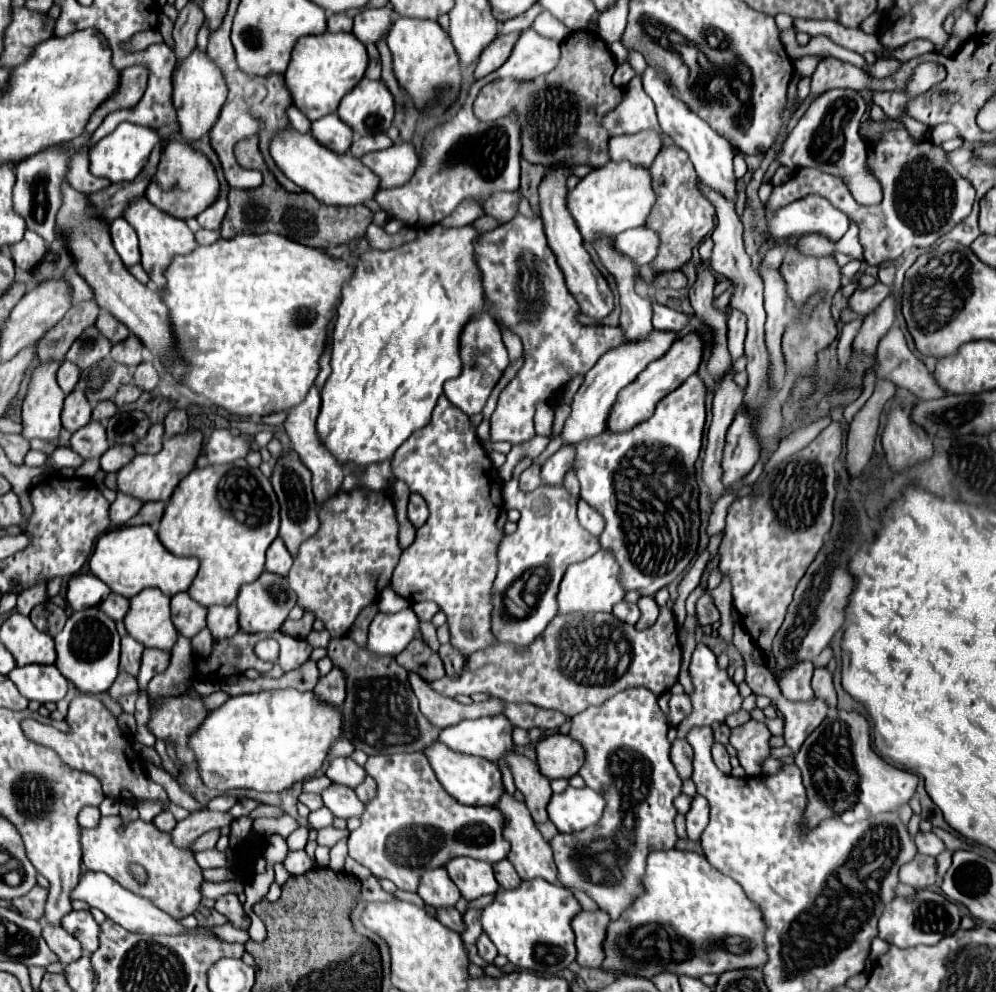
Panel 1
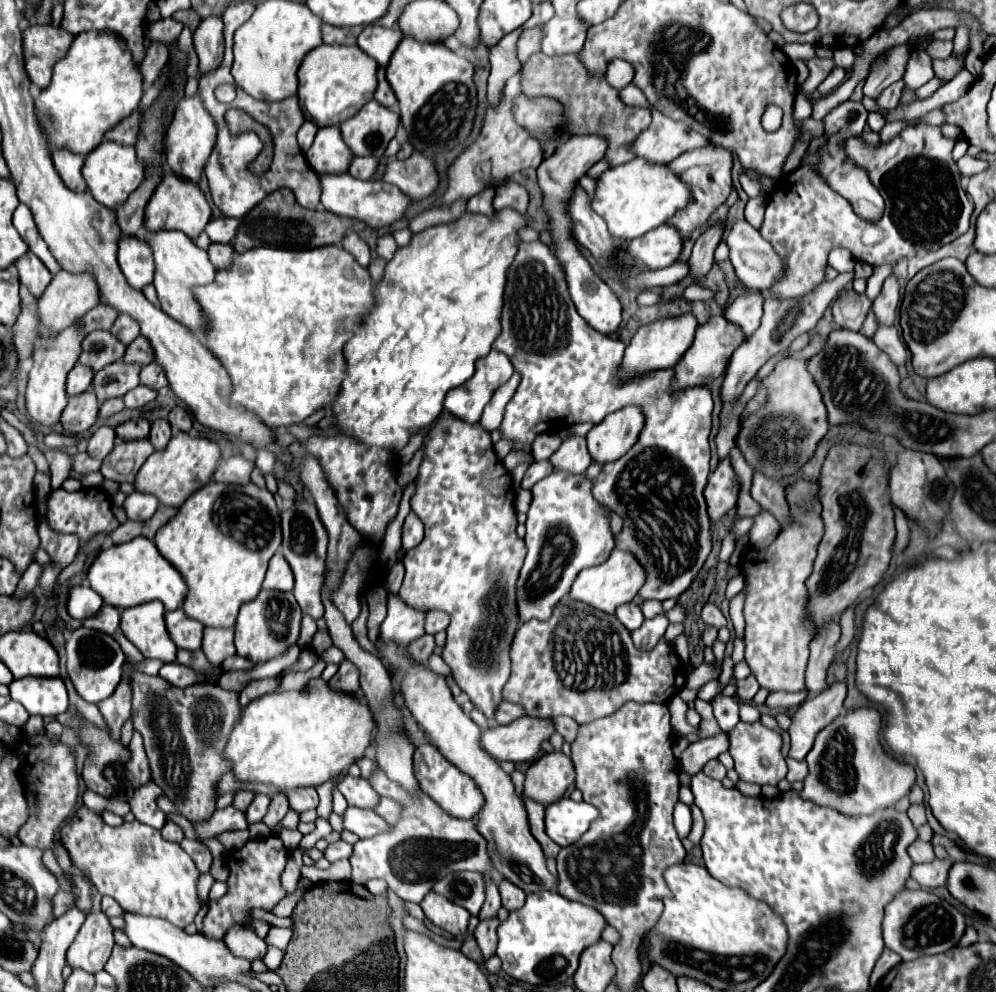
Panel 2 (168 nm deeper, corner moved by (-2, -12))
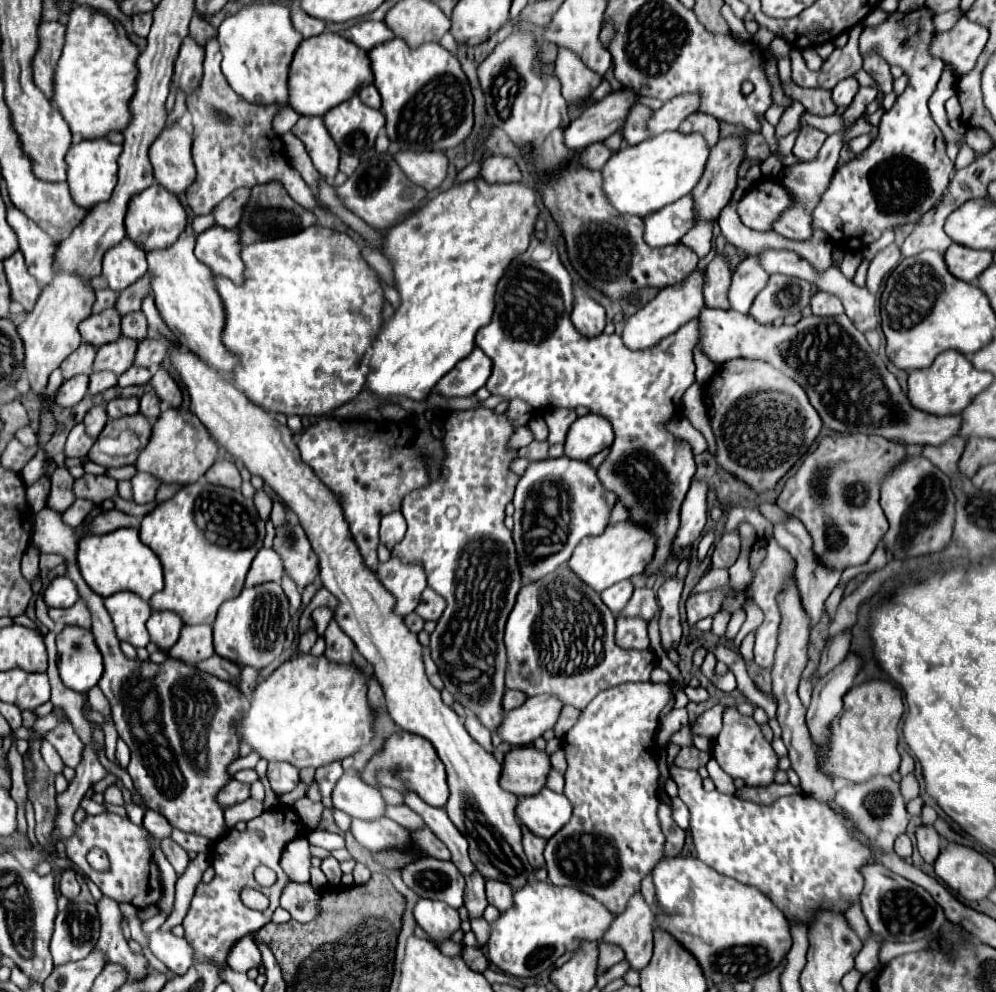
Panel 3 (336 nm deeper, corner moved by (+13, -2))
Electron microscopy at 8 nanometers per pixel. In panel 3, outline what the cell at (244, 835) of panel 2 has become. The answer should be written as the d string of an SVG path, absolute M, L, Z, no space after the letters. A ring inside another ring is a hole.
M43 508L35 516L33 544L45 554L49 552L65 558L67 578L73 580L81 600L85 600L91 612L91 632L105 664L105 672L97 686L111 704L113 722L121 740L131 750L127 772L133 778L133 786L145 808L163 814L173 828L219 840L227 834L227 826L223 820L223 806L217 804L217 794L231 780L227 772L229 764L239 758L241 742L235 724L247 714L249 700L229 682L181 660L167 658L163 664L143 664L125 658L119 650L119 640L109 612L103 606L103 598L85 586L79 572L77 542L79 536L75 534L75 528L63 522L61 512Z

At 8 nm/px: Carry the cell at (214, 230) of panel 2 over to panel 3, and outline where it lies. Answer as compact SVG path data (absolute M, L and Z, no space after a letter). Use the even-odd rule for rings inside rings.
M239 188L233 194L229 194L219 206L217 210L213 210L213 216L217 220L219 226L223 228L237 228L241 214L243 214L243 206L249 202L251 190L249 188Z

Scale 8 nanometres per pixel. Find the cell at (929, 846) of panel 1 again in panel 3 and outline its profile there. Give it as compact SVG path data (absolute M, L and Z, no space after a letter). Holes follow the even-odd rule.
M901 834L901 836L895 840L893 850L895 850L901 858L909 858L909 856L911 856L911 852L913 852L913 844L911 844L911 840L907 838L907 834Z

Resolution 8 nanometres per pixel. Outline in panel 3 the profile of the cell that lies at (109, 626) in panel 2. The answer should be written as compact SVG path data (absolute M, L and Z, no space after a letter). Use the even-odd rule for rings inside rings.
M75 602L73 606L69 608L49 608L49 618L63 626L63 624L69 624L69 626L81 626L81 628L89 628L89 622L91 622L91 616L89 616L89 608L85 606L85 602Z

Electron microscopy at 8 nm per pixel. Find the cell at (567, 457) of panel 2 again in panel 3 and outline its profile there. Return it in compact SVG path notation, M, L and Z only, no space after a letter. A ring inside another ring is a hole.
M555 408L545 416L545 422L549 426L549 444L557 444L565 440L569 426L575 422L577 414L573 408Z

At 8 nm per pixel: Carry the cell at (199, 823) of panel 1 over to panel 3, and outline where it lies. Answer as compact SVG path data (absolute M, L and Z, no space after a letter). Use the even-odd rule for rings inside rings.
M231 778L231 782L229 782L229 784L225 786L225 790L221 792L219 802L221 802L225 808L229 808L229 806L233 806L233 804L237 804L237 802L247 800L247 798L249 798L249 790L251 790L251 784L245 784L245 782L239 782L239 780Z

